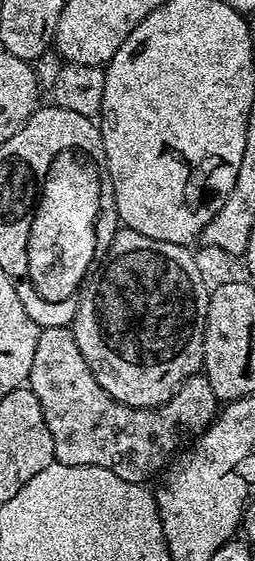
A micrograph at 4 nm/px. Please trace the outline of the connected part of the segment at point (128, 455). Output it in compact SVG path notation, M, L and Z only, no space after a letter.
M48 326L39 333L28 388L42 401L42 410L54 441L55 462L69 466L108 468L108 472L116 472L120 480L129 482L145 483L149 474L157 475L179 453L183 444L197 438L210 427L220 409L216 392L212 392L212 384L208 384L202 372L192 375L163 406L153 410L120 404L108 396L104 388L100 388L76 344L73 329L64 326Z

